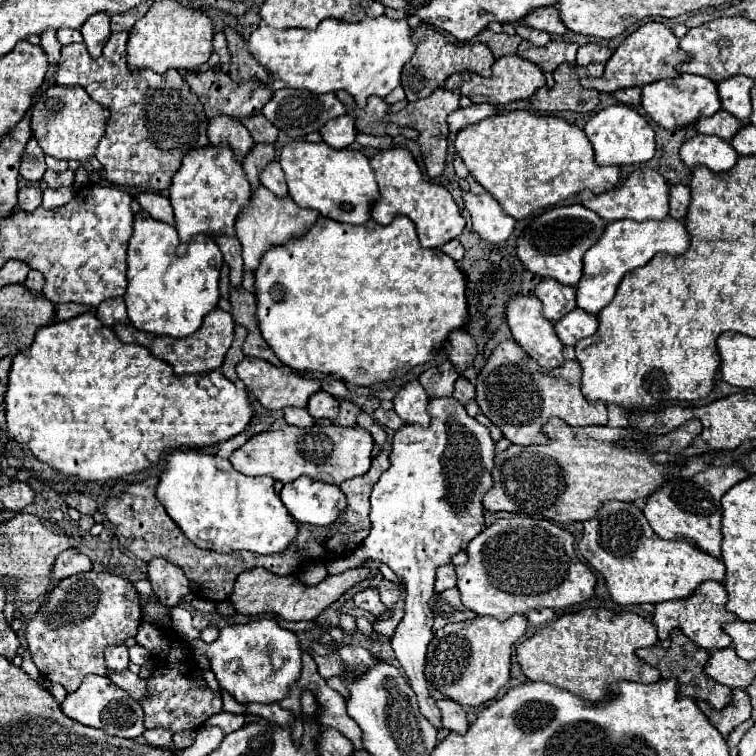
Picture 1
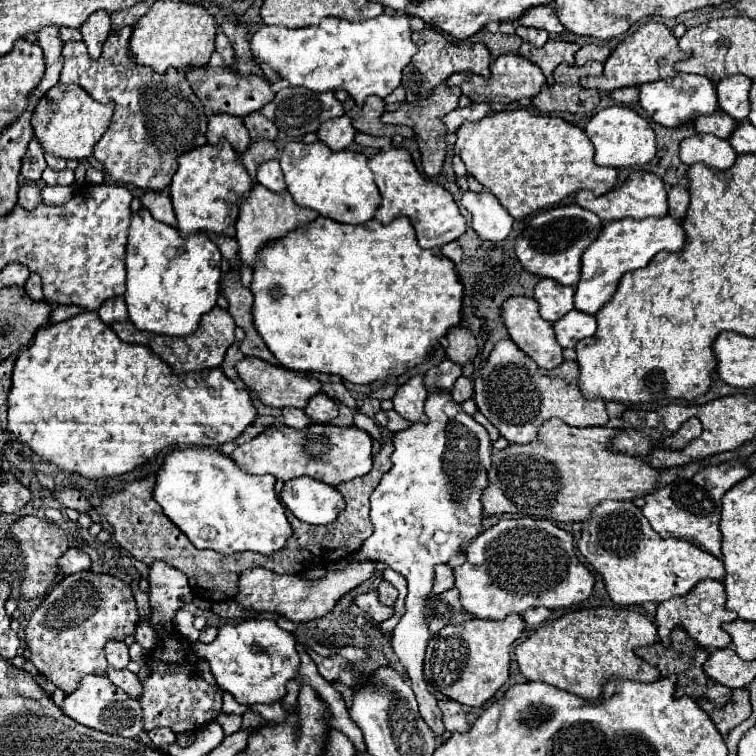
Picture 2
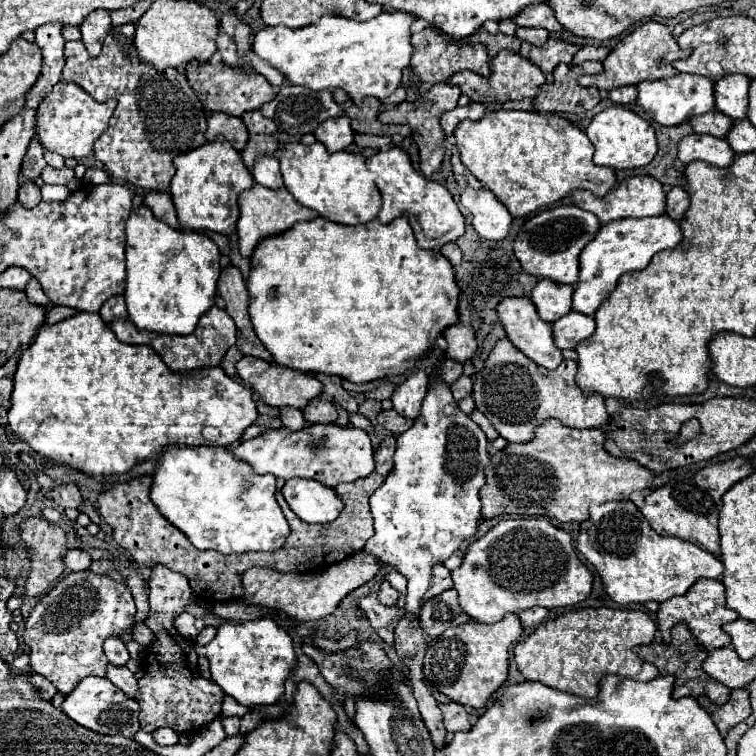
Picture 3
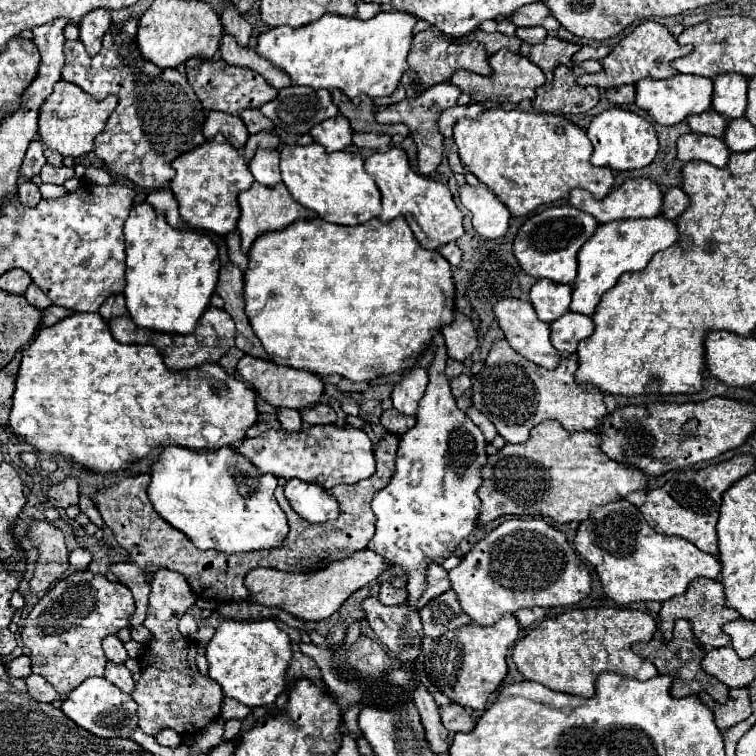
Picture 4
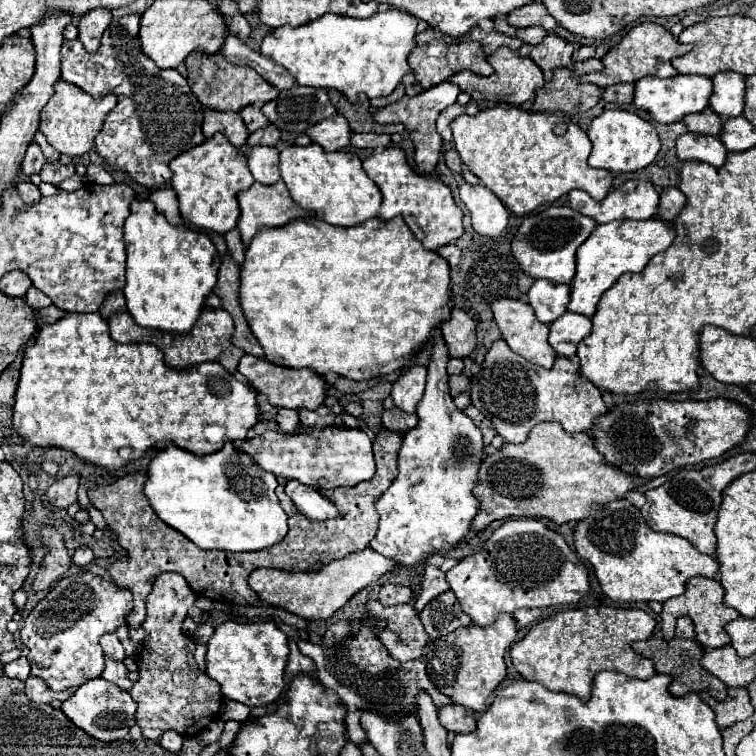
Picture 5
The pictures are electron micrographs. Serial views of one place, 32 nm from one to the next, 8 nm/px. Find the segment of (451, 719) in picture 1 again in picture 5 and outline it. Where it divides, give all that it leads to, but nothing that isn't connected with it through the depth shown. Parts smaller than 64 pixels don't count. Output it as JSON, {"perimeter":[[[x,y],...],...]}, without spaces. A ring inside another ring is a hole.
{"perimeter":[[[450,704],[440,710],[440,724],[448,732],[456,732],[456,734],[470,734],[476,730],[474,716],[464,706],[458,704]]]}

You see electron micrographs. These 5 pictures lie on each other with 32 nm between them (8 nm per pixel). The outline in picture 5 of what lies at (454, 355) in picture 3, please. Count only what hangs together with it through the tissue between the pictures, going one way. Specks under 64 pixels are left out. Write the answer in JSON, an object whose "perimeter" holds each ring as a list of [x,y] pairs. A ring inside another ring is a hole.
{"perimeter":[[[452,308],[450,320],[442,326],[442,334],[452,358],[466,358],[476,346],[476,332],[474,320],[460,308]]]}

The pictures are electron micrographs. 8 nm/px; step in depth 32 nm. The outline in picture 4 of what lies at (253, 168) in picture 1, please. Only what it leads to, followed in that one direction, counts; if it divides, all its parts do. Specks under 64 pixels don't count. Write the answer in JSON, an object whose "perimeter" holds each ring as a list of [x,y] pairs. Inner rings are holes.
{"perimeter":[[[256,132],[256,134],[252,134],[248,138],[246,148],[244,148],[244,156],[246,156],[246,160],[250,160],[254,156],[256,148],[270,148],[270,150],[274,150],[276,146],[278,146],[276,132]]]}

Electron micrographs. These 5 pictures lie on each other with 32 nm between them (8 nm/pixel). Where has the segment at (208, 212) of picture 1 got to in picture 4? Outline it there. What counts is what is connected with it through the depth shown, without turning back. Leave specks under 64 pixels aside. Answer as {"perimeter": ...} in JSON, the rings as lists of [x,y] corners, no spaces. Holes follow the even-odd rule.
{"perimeter":[[[218,134],[212,140],[206,140],[202,146],[196,146],[190,152],[180,154],[172,168],[176,170],[170,188],[178,200],[182,220],[192,228],[212,230],[216,234],[226,236],[236,228],[240,208],[238,208],[238,192],[248,190],[254,182],[244,156],[228,144],[228,140]]]}

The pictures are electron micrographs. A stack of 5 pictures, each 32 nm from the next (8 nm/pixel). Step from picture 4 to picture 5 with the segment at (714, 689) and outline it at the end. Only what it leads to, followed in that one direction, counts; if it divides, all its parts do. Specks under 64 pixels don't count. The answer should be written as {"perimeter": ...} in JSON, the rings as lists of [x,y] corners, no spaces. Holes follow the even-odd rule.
{"perimeter":[[[688,616],[684,618],[678,618],[678,624],[676,624],[676,634],[672,640],[662,640],[662,638],[656,638],[656,636],[650,636],[648,640],[644,642],[634,642],[632,648],[642,654],[642,656],[648,656],[652,662],[654,662],[654,668],[656,672],[664,672],[672,678],[668,690],[670,694],[674,696],[684,696],[688,692],[710,692],[716,700],[724,700],[726,696],[726,684],[720,682],[716,676],[712,676],[710,672],[706,672],[702,666],[700,666],[700,656],[704,654],[702,646],[696,642],[696,634],[694,634],[694,626],[692,626],[692,620]]]}

